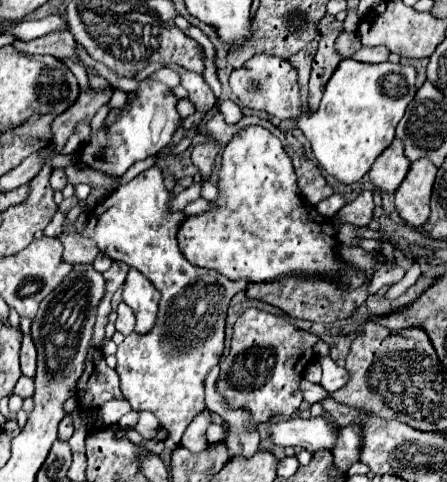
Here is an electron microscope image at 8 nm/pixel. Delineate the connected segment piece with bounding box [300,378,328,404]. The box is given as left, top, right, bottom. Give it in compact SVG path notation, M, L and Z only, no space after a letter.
M302 378L302 380L300 380L300 392L302 392L304 400L306 400L306 402L310 402L310 404L314 404L314 402L322 400L322 398L328 394L322 386L312 384L312 382L308 382L306 378Z

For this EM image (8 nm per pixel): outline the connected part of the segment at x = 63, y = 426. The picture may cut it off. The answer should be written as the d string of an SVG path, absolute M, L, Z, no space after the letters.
M64 416L58 424L58 438L60 440L68 440L74 432L74 426L72 426L72 416Z

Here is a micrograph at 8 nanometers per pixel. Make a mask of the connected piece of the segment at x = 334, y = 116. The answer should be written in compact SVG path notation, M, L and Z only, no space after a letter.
M344 58L326 84L324 98L320 102L318 112L308 118L302 118L298 122L300 130L310 140L310 146L312 146L312 152L314 152L318 164L328 174L332 174L334 178L338 178L344 184L352 184L352 182L360 180L370 170L370 166L376 162L376 158L392 144L394 130L396 130L398 122L402 120L408 104L416 96L414 84L416 84L416 68L414 66L402 66L402 64L392 64L392 62L366 64L366 62L352 60L352 58Z

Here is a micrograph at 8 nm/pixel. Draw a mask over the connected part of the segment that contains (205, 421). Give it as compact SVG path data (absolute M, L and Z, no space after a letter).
M204 408L194 416L194 420L188 424L184 436L182 436L182 446L188 448L190 452L202 452L208 446L206 440L206 430L212 424L212 412Z

